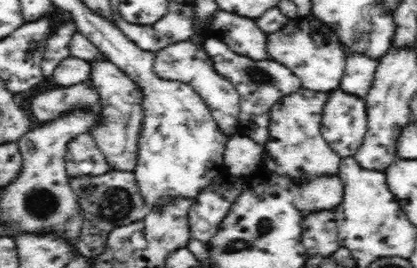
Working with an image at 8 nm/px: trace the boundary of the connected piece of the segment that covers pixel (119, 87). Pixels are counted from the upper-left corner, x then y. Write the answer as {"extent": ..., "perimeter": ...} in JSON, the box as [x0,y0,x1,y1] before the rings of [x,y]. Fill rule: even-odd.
{"extent":[89,58,144,173],"perimeter":[[[102,58],[89,63],[92,65],[90,81],[93,88],[98,91],[98,97],[102,102],[102,118],[91,129],[91,136],[103,152],[111,169],[134,173],[138,163],[138,144],[144,120],[142,91],[112,61]]]}

